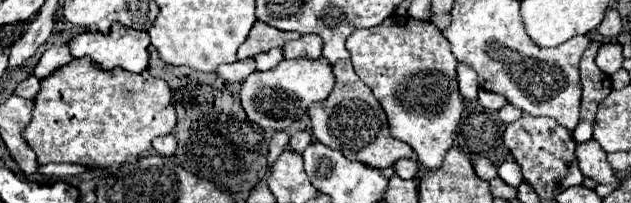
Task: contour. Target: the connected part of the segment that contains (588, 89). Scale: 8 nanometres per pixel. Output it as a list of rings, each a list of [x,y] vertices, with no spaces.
[[[592,42],[592,46],[586,48],[582,60],[580,60],[580,84],[582,84],[582,106],[580,106],[580,124],[574,130],[576,142],[586,142],[592,138],[594,128],[594,116],[598,104],[610,94],[612,82],[610,76],[606,76],[594,62],[598,48],[602,42]]]

